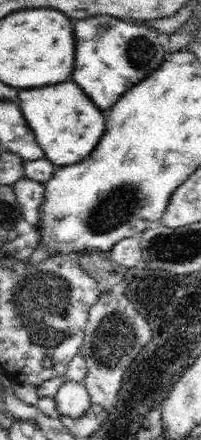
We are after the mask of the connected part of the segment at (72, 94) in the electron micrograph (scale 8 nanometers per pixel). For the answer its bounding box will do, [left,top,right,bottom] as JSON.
[18,82,104,164]

